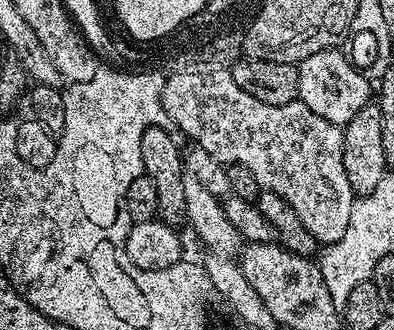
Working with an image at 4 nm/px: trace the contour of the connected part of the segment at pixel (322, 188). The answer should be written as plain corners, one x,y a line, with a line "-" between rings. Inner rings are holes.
228,67
192,69
185,75
177,75
167,88
161,90
161,100
163,101
163,109
167,109
173,127
178,132
181,130
183,134
190,135
196,146
202,147
207,153
211,153
211,157
217,159
221,164
238,163
251,169
251,173
254,175
255,181
259,181
262,191
279,193
279,197
283,197
283,201
287,201
287,205
291,205
291,209
295,209
295,213
299,213
299,221
303,221
303,225
315,236
318,244
328,245
339,241
339,237
343,237
344,231
347,230
347,221
351,221
351,209
355,202
355,196
351,189
351,181
347,181
347,169
343,169
343,131
338,124
319,117
319,113
307,109
307,105
300,101
287,105
263,105
263,101
251,97
251,93
243,93
243,89
239,89
239,85
235,85
235,77

